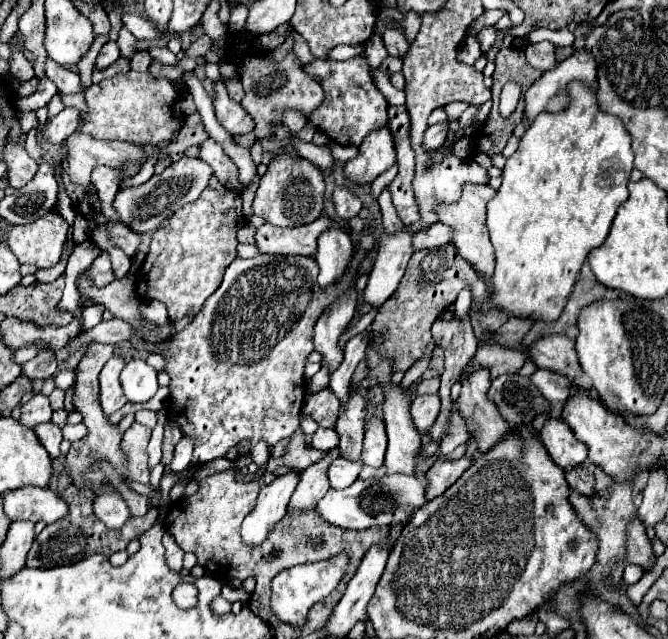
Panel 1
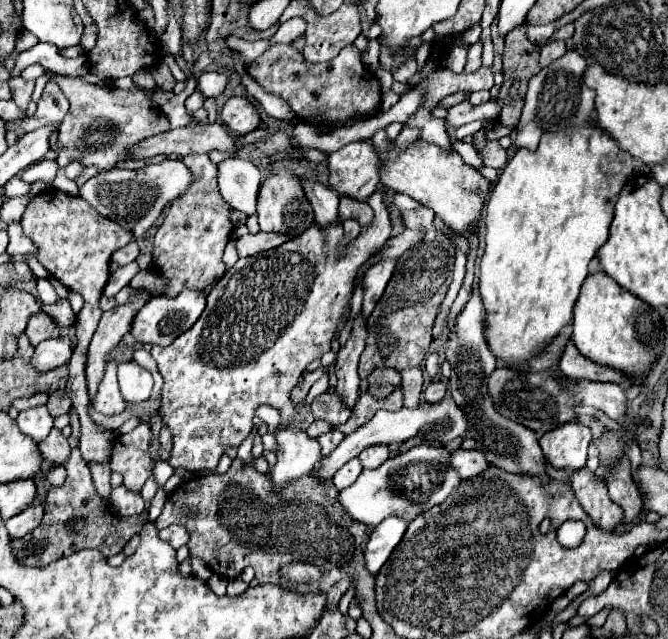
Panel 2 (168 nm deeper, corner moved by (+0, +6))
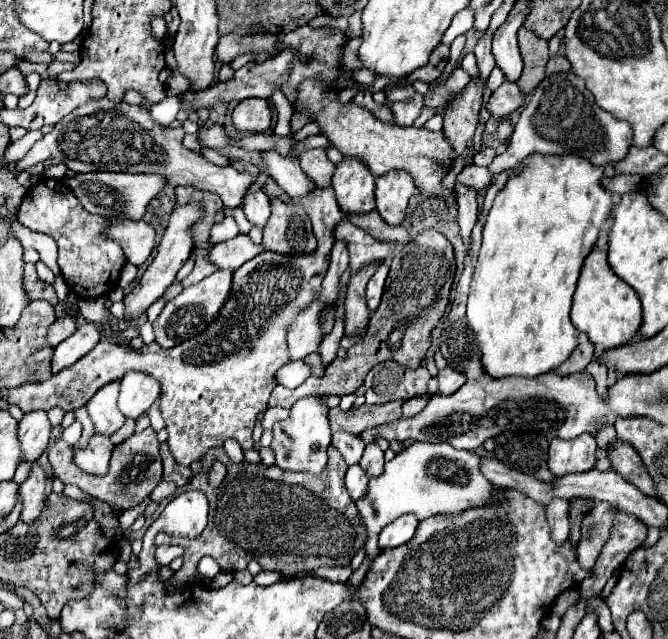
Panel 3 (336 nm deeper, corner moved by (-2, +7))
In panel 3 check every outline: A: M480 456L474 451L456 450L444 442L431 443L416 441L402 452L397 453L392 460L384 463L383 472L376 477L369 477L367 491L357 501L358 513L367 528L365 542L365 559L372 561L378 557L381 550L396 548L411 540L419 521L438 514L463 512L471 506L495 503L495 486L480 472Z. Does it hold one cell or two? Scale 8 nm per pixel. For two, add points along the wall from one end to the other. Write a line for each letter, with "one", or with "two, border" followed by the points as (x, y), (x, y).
A: two, border (419, 520), (409, 513), (399, 515), (393, 519), (378, 535), (377, 546), (380, 551)

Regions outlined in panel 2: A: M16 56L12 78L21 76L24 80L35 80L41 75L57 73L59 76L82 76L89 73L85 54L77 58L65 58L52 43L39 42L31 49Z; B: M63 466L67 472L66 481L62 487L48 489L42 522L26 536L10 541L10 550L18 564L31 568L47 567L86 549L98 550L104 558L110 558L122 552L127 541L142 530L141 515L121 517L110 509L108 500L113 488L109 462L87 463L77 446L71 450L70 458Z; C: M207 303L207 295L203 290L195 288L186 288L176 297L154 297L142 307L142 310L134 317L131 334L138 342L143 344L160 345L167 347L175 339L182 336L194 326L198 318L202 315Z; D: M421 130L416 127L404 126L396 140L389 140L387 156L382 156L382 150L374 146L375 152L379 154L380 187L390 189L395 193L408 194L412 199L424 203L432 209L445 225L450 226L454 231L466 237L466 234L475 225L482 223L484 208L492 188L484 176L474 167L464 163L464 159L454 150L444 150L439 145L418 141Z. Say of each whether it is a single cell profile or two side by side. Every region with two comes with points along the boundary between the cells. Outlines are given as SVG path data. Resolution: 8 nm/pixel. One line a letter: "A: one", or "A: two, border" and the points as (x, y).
A: two, border (48, 72), (39, 63), (33, 63), (26, 66), (21, 71), (21, 75)
B: two, border (87, 463), (91, 482), (107, 503)
C: one
D: two, border (395, 140), (394, 143), (400, 147), (407, 145), (413, 140), (417, 140)

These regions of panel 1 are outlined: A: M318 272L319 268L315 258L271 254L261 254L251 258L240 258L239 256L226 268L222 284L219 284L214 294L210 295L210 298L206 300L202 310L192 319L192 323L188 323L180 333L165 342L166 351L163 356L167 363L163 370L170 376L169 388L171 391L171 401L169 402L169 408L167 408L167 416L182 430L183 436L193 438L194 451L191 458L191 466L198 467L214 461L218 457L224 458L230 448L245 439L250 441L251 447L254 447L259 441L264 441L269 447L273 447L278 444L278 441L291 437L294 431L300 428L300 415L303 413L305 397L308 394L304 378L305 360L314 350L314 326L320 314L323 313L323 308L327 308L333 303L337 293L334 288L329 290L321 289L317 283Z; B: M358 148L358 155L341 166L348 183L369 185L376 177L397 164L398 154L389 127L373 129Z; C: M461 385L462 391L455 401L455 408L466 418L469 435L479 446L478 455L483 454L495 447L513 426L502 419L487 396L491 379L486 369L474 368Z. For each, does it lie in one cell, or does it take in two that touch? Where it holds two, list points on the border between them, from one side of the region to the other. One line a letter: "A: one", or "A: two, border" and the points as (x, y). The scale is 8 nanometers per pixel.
A: one
B: one
C: one

